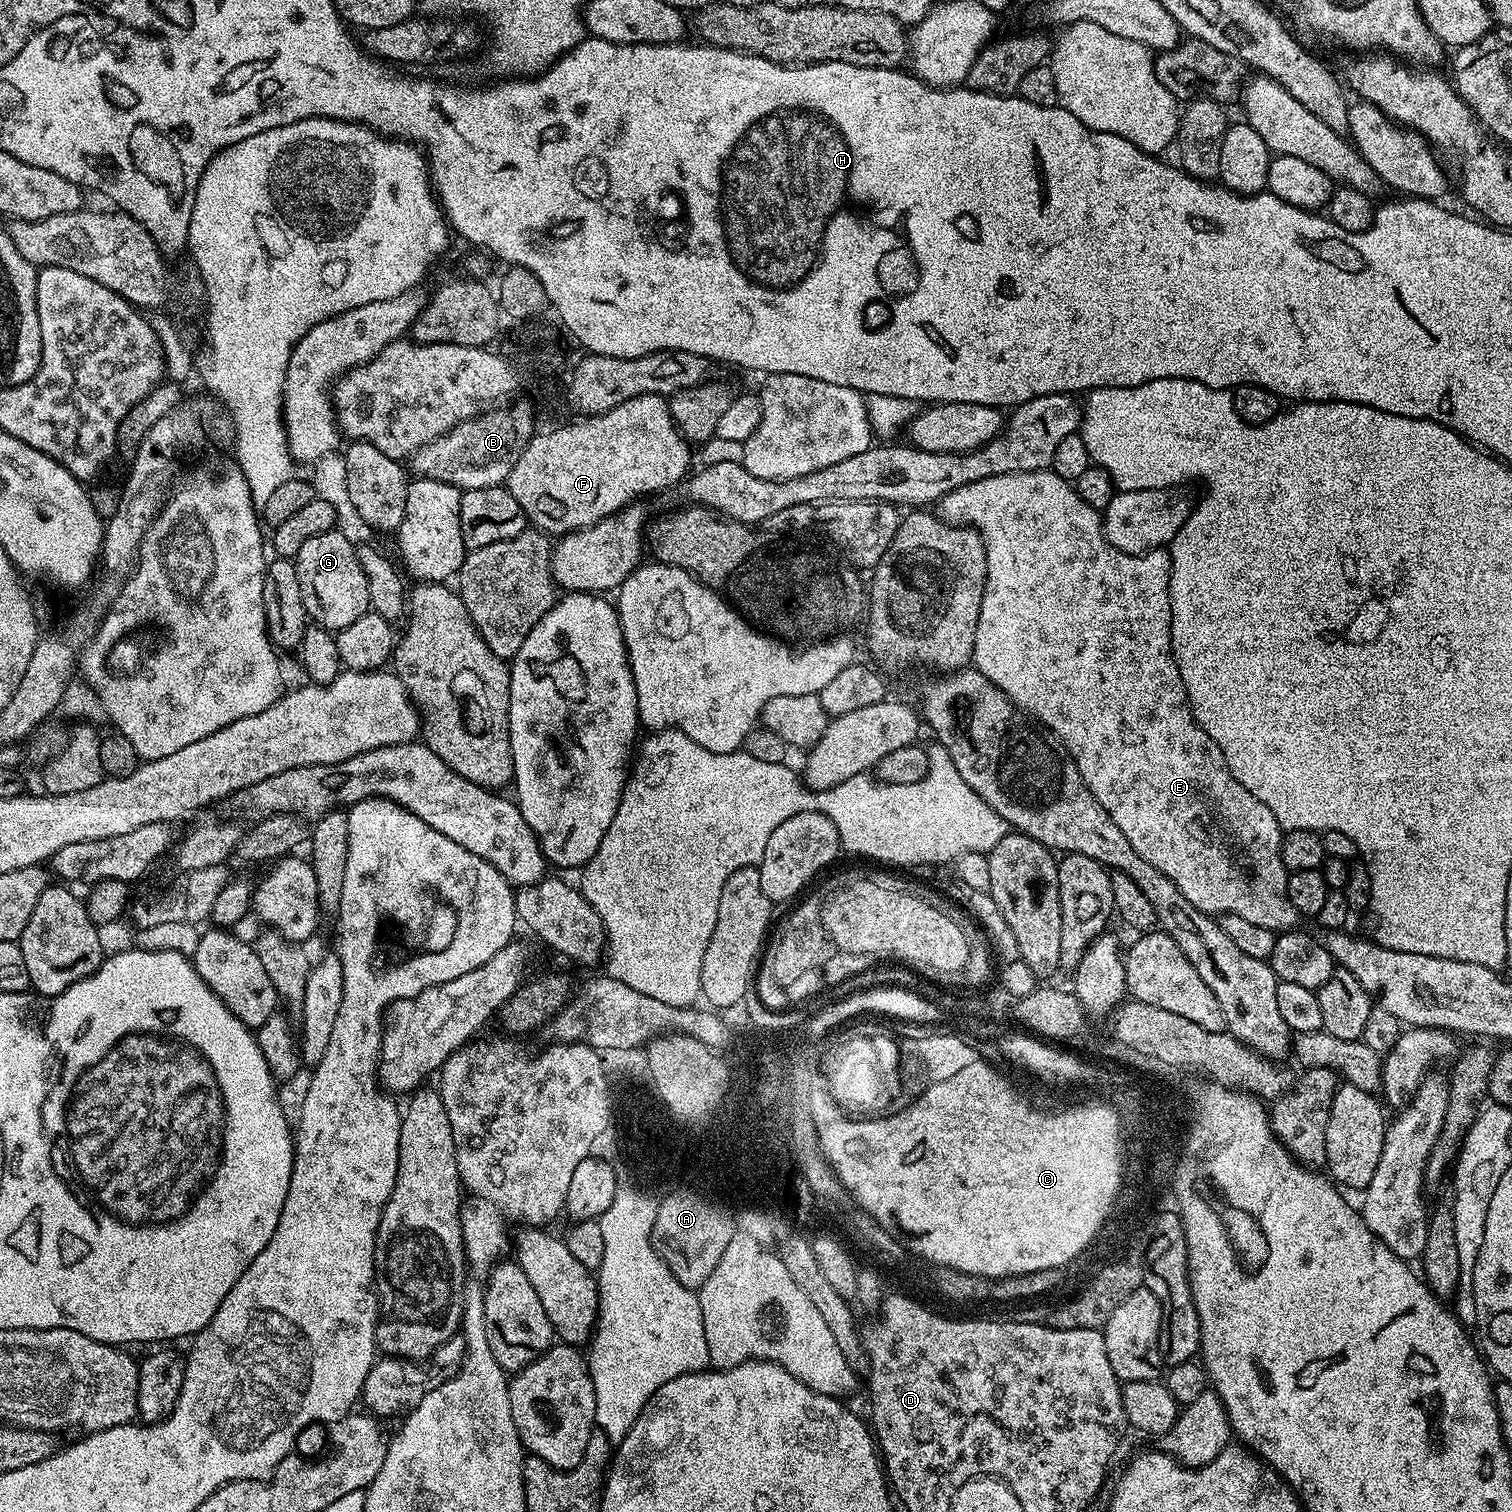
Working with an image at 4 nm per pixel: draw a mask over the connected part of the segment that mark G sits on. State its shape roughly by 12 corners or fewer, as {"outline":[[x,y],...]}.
{"outline":[[331,530],[294,558],[309,621],[333,634],[370,608],[357,545]]}

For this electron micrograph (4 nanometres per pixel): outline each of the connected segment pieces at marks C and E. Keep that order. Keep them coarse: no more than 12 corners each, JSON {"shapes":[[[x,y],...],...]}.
{"shapes":[[[984,1059],[828,1168],[913,1256],[1063,1269],[1125,1175],[1103,1099]],[[1051,470],[934,512],[972,664],[1186,902],[1297,927],[1282,826],[1197,726],[1164,548]]]}

